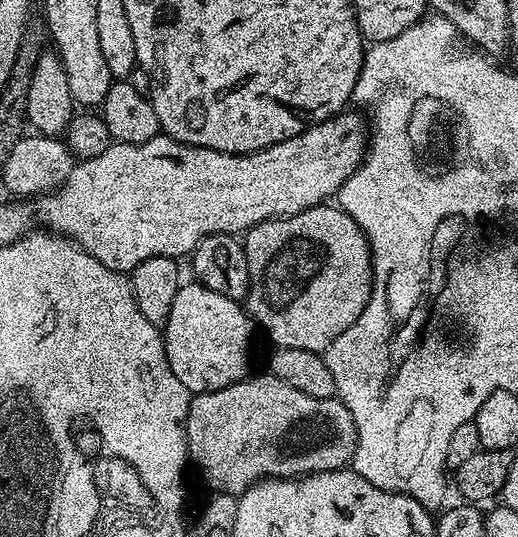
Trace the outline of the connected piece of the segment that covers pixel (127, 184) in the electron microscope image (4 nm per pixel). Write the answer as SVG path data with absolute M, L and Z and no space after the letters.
M345 110L330 120L324 120L321 124L314 124L304 129L294 138L286 138L269 148L263 148L257 152L249 152L247 156L231 156L218 150L209 148L192 148L189 144L180 144L177 140L172 140L163 134L154 137L150 142L141 144L121 144L113 142L109 148L98 158L81 160L73 163L70 174L66 182L54 192L46 192L42 196L35 197L37 225L51 230L57 234L63 234L76 241L80 247L85 248L102 266L110 266L110 270L130 274L146 258L155 256L171 256L173 258L187 257L198 246L198 242L204 236L213 236L219 232L225 234L243 234L256 224L261 224L264 220L274 220L278 216L293 216L307 208L314 208L318 204L331 201L340 191L340 187L354 174L354 170L359 168L364 162L366 149L370 143L370 132L366 127L366 120L356 112Z

